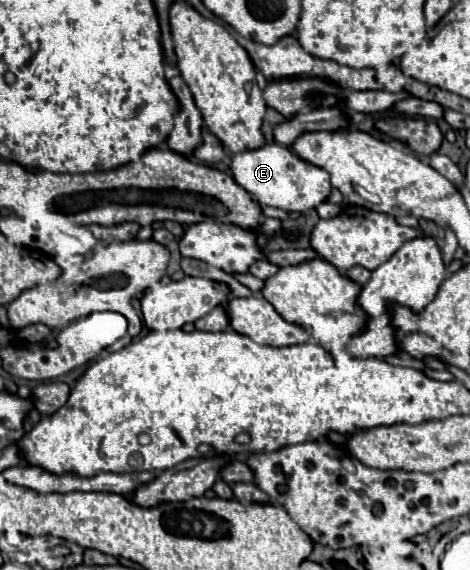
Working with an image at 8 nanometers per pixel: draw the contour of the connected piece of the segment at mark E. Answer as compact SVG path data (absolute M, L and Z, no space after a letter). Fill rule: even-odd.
M264 144L258 150L230 154L230 172L236 184L254 196L252 200L282 208L286 212L304 212L316 208L330 194L330 176L324 168L300 160L288 148L278 144Z

